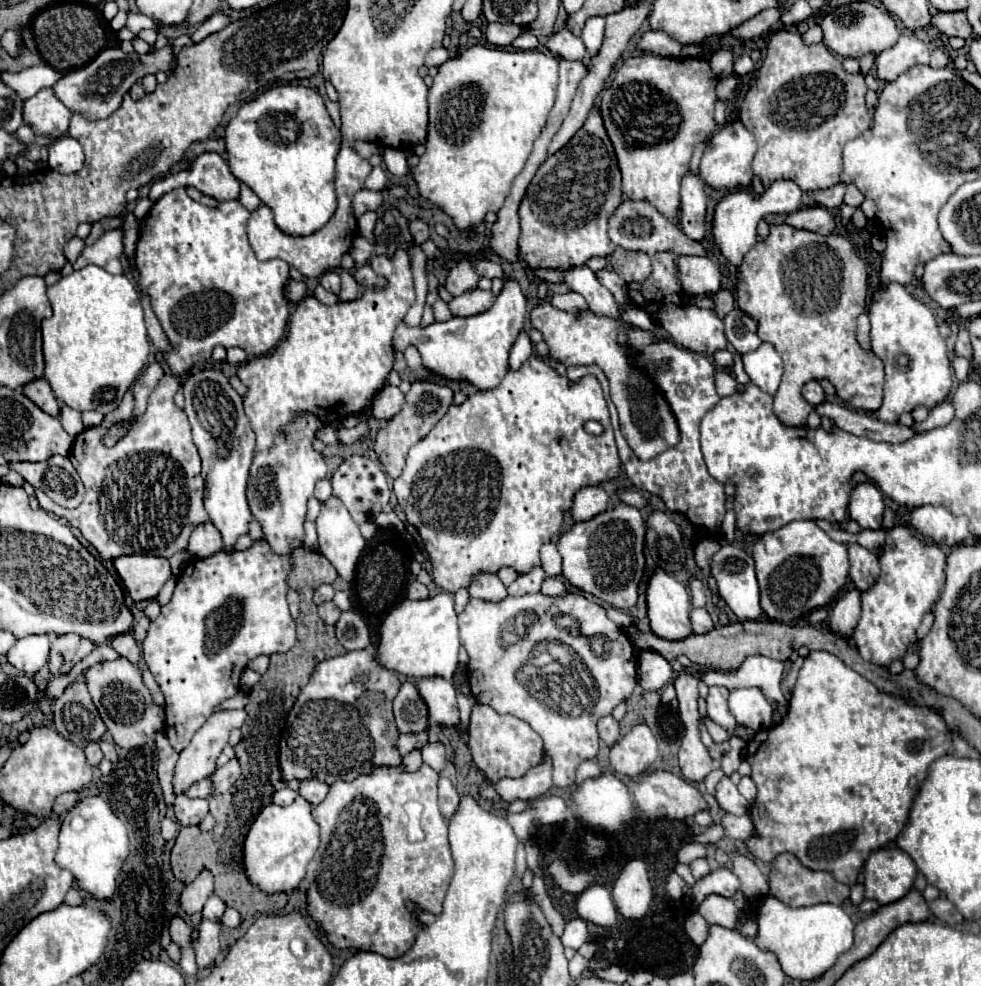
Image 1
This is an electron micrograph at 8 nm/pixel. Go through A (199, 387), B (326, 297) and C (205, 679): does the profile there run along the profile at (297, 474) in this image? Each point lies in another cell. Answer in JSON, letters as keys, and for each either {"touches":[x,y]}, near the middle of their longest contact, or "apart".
{"A":{"touches":[247,485]},"B":"apart","C":{"touches":[273,550]}}

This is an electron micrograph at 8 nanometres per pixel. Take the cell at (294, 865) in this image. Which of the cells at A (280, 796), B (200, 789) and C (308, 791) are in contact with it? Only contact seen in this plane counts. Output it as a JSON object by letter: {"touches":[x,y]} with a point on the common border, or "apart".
{"A":{"touches":[285,805]},"B":"apart","C":{"touches":[306,800]}}

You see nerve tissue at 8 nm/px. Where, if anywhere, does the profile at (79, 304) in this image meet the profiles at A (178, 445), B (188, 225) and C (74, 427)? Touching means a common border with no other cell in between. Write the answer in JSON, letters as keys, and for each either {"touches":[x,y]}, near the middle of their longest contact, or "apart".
{"A":{"touches":[119,403]},"B":{"touches":[138,289]},"C":{"touches":[70,406]}}

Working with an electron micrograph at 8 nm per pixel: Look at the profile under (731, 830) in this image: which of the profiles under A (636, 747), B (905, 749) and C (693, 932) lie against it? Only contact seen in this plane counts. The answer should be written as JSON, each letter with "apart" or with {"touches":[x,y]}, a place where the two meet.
{"A":"apart","B":{"touches":[753,828]},"C":"apart"}

